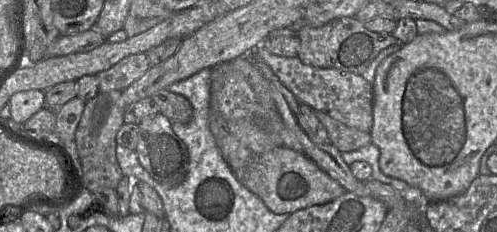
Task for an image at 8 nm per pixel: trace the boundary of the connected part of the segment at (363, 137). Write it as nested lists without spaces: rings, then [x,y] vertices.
[[[315,110],[315,115],[325,126],[331,143],[340,151],[354,151],[372,142],[370,132],[348,127],[323,111]]]

